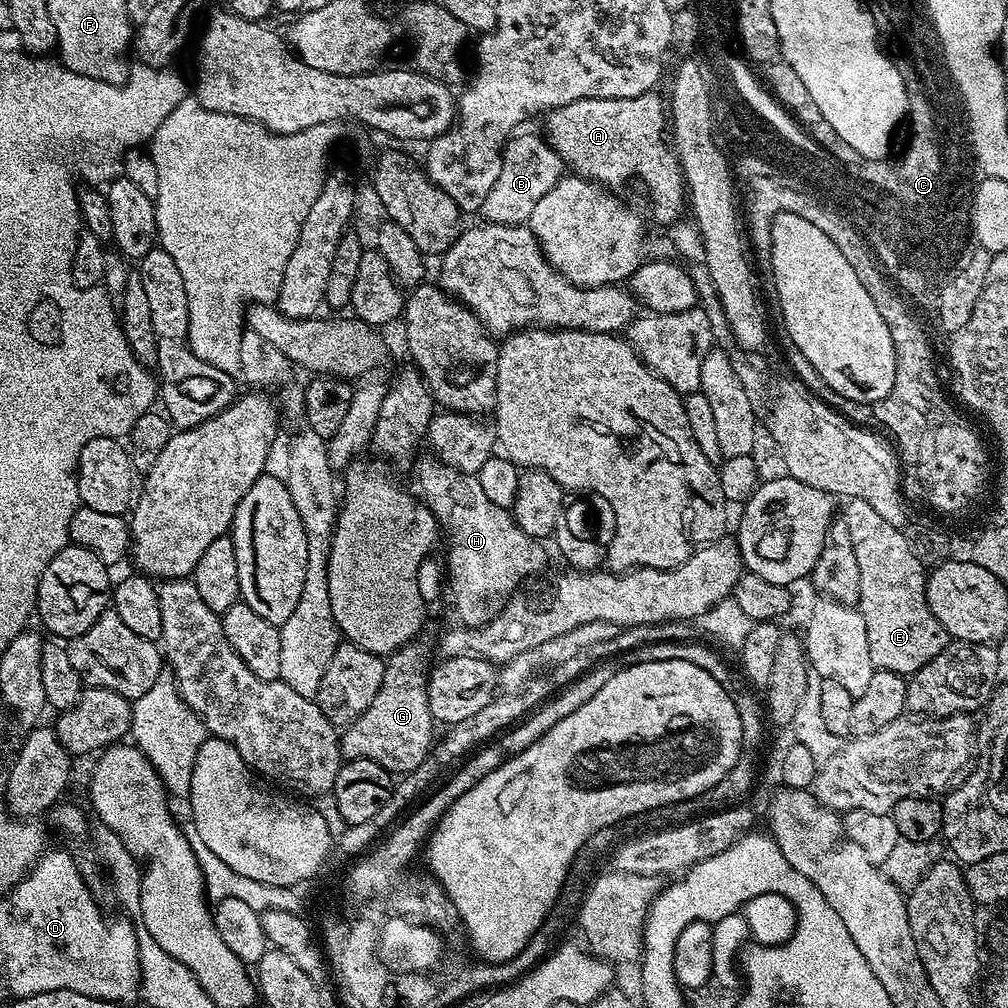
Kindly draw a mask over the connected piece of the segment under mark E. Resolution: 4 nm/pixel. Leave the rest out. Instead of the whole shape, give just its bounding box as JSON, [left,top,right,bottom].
[842,499,950,678]

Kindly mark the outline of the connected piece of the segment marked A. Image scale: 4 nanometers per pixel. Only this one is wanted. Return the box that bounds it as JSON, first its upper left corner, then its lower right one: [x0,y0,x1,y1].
[543,90,686,224]

